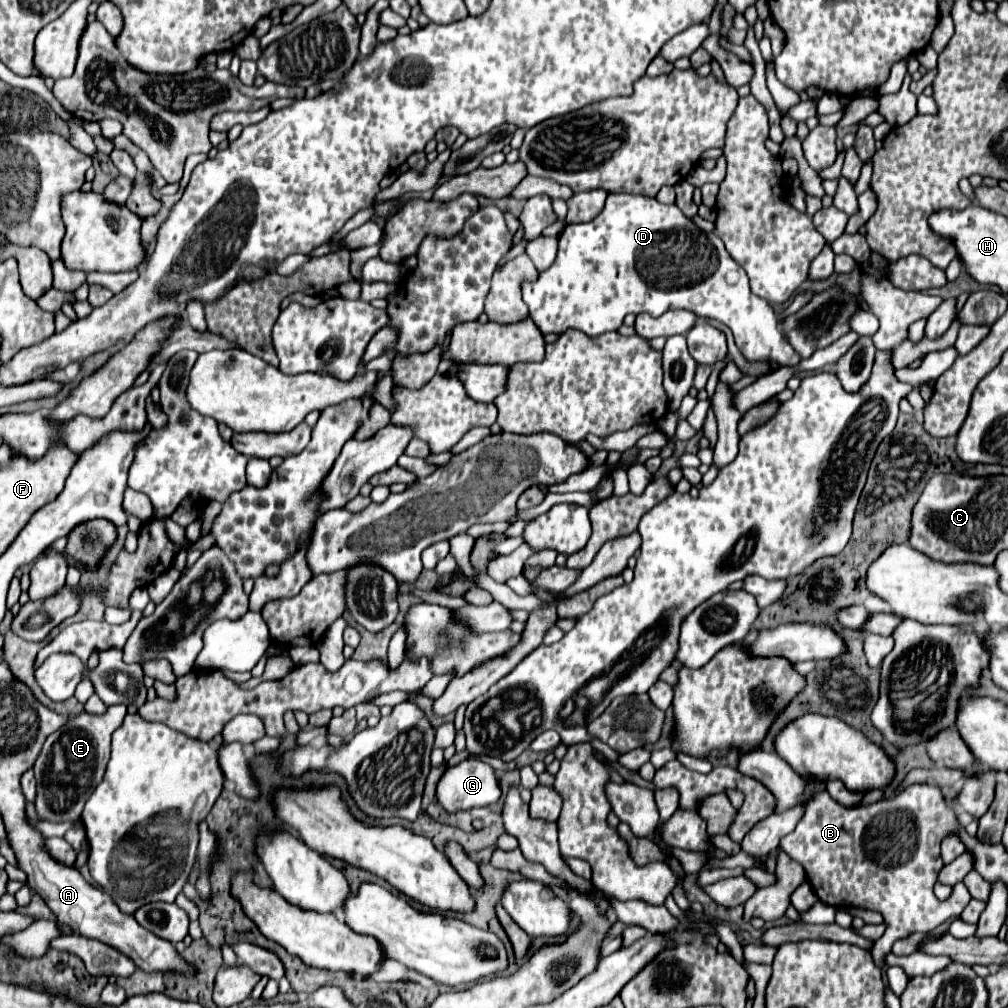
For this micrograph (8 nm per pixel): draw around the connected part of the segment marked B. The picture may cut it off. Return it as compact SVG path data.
M912 784L896 798L880 800L866 806L852 806L846 808L830 798L828 792L816 794L798 822L796 830L790 836L784 836L780 848L794 860L798 860L804 870L806 878L816 892L816 896L830 906L854 906L876 910L884 916L886 932L880 940L874 942L871 954L878 966L884 964L884 954L892 950L892 944L900 938L908 938L910 934L928 934L944 924L948 918L958 917L971 900L971 895L963 882L953 887L950 897L941 901L934 896L934 884L940 868L944 866L940 858L940 840L958 828L956 814L950 804L944 802L940 788L928 784Z

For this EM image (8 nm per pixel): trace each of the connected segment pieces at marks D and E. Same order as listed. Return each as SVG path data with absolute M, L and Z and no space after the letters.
M608 194L606 206L598 218L586 224L566 224L558 236L558 256L554 264L548 270L538 272L534 282L522 284L522 298L530 318L544 334L580 330L588 336L598 336L618 330L626 314L648 312L660 316L668 310L682 308L694 312L698 318L714 318L726 324L734 334L736 346L750 362L776 360L782 366L798 366L802 360L796 350L784 342L772 306L752 294L746 272L726 252L724 242L716 234L700 230L678 206L660 204L656 198L648 196Z
M108 706L104 714L86 714L70 718L60 730L48 736L44 748L34 764L38 780L36 810L44 820L50 822L74 822L80 818L82 808L94 788L102 782L108 758L110 758L110 736L126 716L126 706Z

